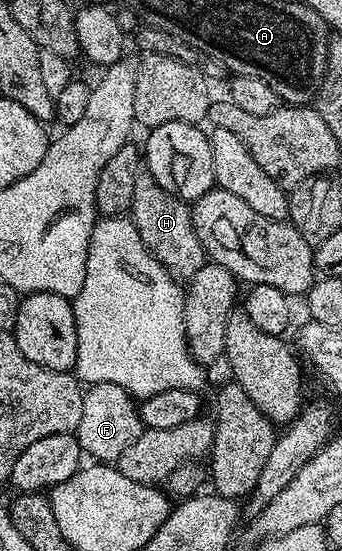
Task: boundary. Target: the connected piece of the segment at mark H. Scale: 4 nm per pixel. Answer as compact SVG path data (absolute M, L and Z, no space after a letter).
M140 171L137 183L133 183L133 203L129 216L145 247L168 269L176 281L186 283L197 275L197 271L201 271L208 256L193 227L191 205L180 199L176 193L165 191L165 187L161 187L161 183L157 183L149 172Z

